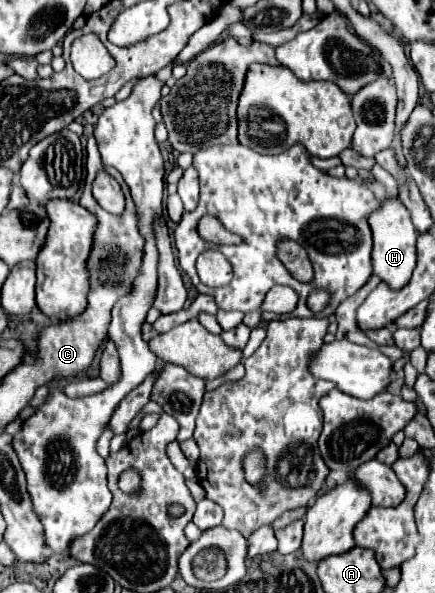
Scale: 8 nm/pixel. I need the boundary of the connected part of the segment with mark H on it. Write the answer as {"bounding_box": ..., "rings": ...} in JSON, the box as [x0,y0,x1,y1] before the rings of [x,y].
{"bounding_box":[368,198,418,290],"rings":[[[382,198],[380,208],[370,214],[368,224],[374,236],[374,250],[372,250],[374,274],[380,280],[388,282],[388,286],[394,290],[406,286],[416,268],[416,238],[418,238],[408,208],[402,204],[400,198]]]}

